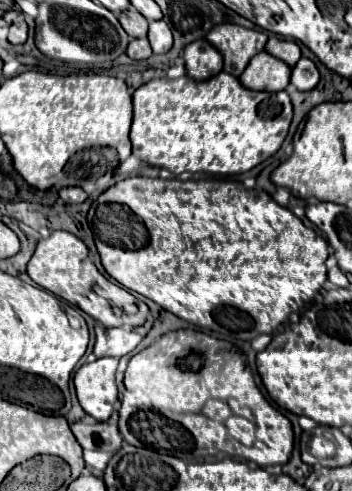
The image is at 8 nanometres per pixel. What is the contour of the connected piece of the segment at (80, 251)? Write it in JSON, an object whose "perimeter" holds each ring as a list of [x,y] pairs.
{"perimeter":[[[54,230],[48,238],[40,240],[34,256],[28,262],[28,276],[54,296],[60,296],[66,302],[76,304],[86,314],[100,320],[106,328],[121,327],[126,324],[137,327],[144,324],[147,319],[148,306],[134,298],[120,284],[114,284],[106,276],[102,276],[94,266],[94,262],[90,260],[86,244],[70,232]]]}

